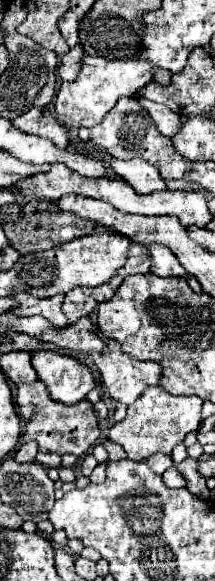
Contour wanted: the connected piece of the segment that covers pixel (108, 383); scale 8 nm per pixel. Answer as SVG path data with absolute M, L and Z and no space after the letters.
M99 331L97 335L107 343L107 347L103 353L95 355L95 365L101 371L101 381L111 399L131 405L145 387L159 383L161 367L155 361L137 361L123 353L115 339L109 339Z

